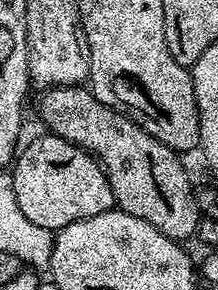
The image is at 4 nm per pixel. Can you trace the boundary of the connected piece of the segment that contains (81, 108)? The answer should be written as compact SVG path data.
M56 86L46 89L42 95L39 100L39 116L47 127L44 129L50 135L65 138L69 143L94 155L107 176L118 211L133 214L133 218L141 218L141 222L149 222L149 226L157 226L157 230L161 230L161 234L165 234L171 240L187 242L190 236L192 239L198 233L201 213L195 201L196 189L191 188L191 176L183 169L183 164L179 161L182 159L173 149L157 142L153 134L141 130L141 126L137 126L137 122L133 122L125 114L105 106L105 102L101 102L91 93L90 87Z

